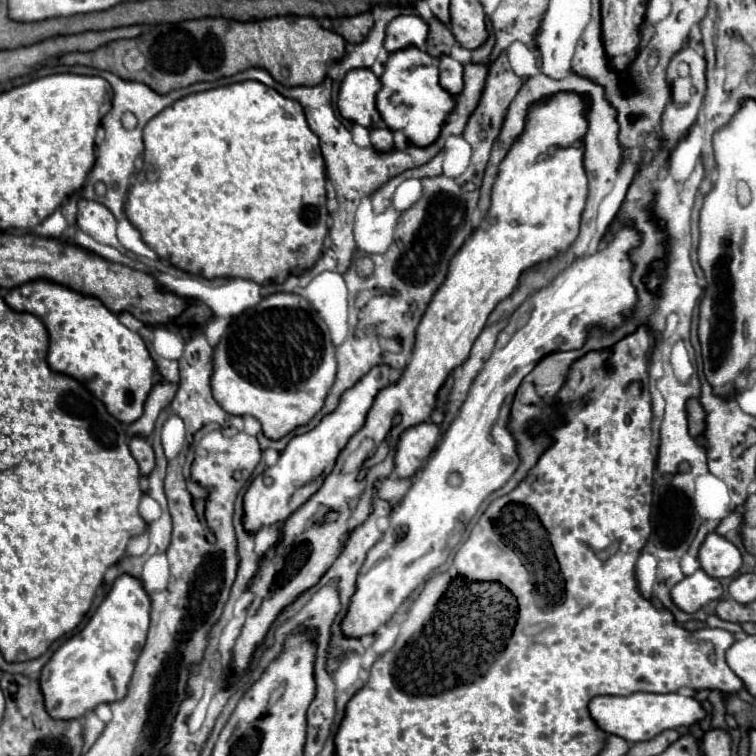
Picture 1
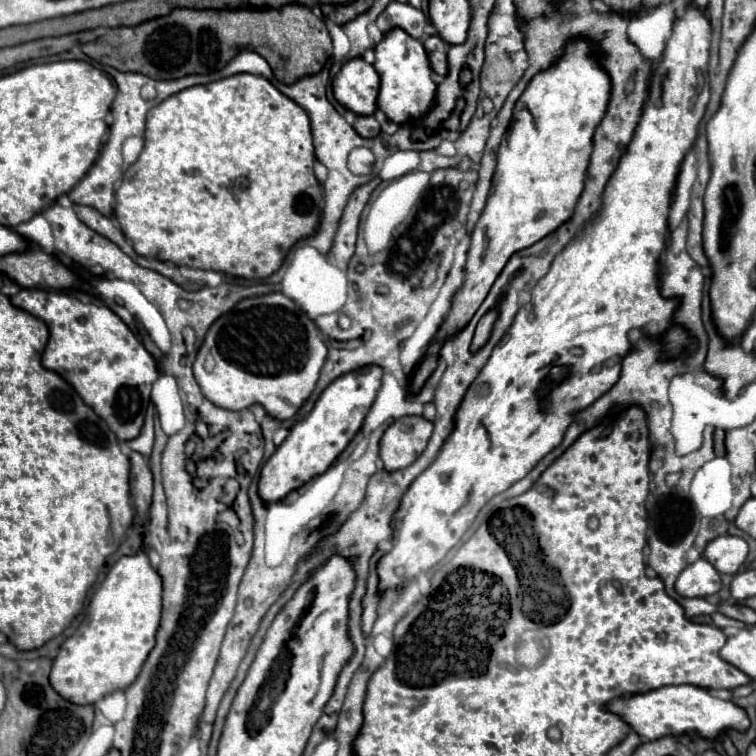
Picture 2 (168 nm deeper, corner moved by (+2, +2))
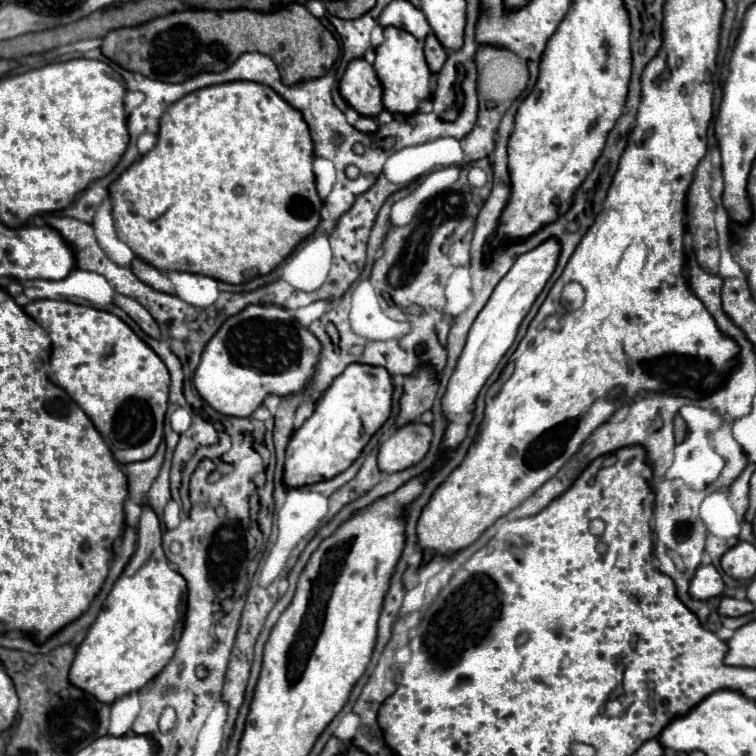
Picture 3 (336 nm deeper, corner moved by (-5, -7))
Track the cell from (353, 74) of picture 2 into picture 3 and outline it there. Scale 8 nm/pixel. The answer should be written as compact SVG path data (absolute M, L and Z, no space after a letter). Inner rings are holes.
M364 59L352 61L340 79L340 95L364 117L376 117L384 109L382 93L374 67Z

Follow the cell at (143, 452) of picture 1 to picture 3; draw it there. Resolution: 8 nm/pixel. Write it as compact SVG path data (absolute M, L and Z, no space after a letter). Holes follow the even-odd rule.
M142 505L136 551L128 561L128 565L124 567L118 581L114 583L110 595L104 601L100 615L88 629L88 635L84 637L82 645L76 649L76 657L68 673L70 683L108 705L122 695L144 689L148 681L152 681L172 659L176 641L180 639L180 633L184 629L184 609L186 609L186 581L184 577L180 577L180 573L176 573L170 567L162 551L162 531L160 531L158 515L150 505Z

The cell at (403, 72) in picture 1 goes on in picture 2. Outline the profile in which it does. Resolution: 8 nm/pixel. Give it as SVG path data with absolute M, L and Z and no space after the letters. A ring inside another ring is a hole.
M393 28L385 34L385 38L379 44L375 44L373 50L375 50L373 66L381 78L381 88L377 98L379 110L383 110L385 116L395 124L405 122L407 118L419 118L425 112L429 112L437 86L431 80L433 70L429 66L429 58L425 54L421 40L411 38L401 28Z

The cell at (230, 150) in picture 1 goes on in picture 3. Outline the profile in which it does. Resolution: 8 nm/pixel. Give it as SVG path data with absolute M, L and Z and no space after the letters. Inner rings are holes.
M254 81L198 89L166 109L154 149L112 183L116 235L160 271L200 273L234 285L248 283L272 273L300 241L316 231L322 199L316 191L312 163L314 143L302 113L274 89Z

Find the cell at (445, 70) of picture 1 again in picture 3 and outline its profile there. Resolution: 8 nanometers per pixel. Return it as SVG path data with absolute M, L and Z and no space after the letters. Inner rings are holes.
M430 33L424 41L424 53L426 53L426 61L428 61L428 67L432 73L438 73L442 69L442 65L446 63L448 59L448 53L444 51L444 47L440 45L440 41L436 39L434 33Z

